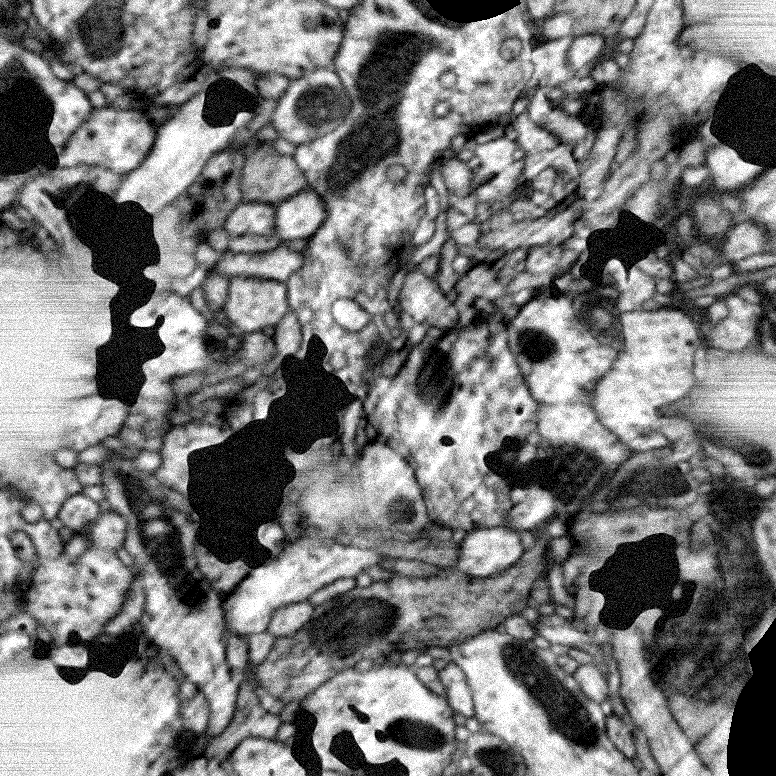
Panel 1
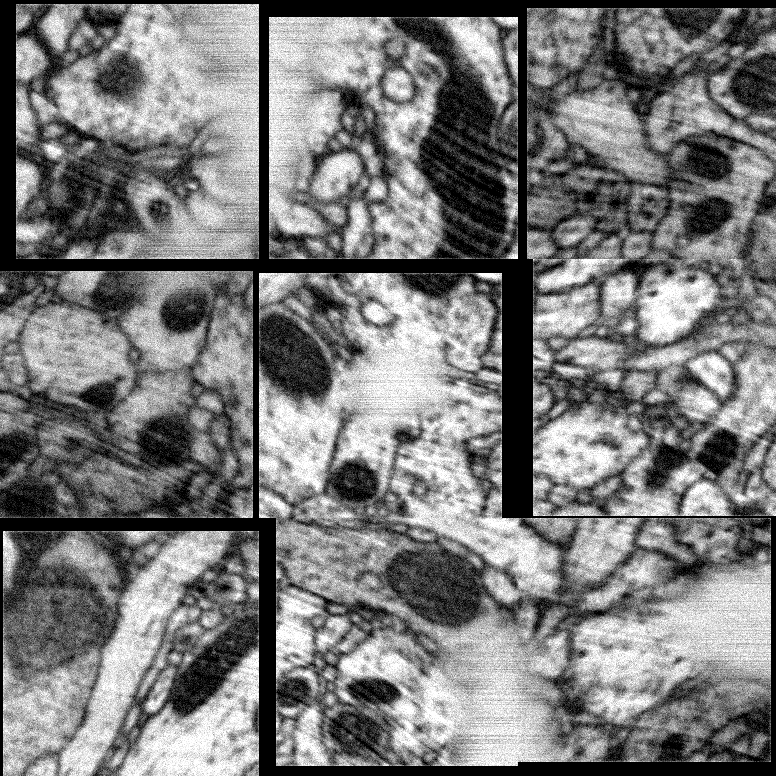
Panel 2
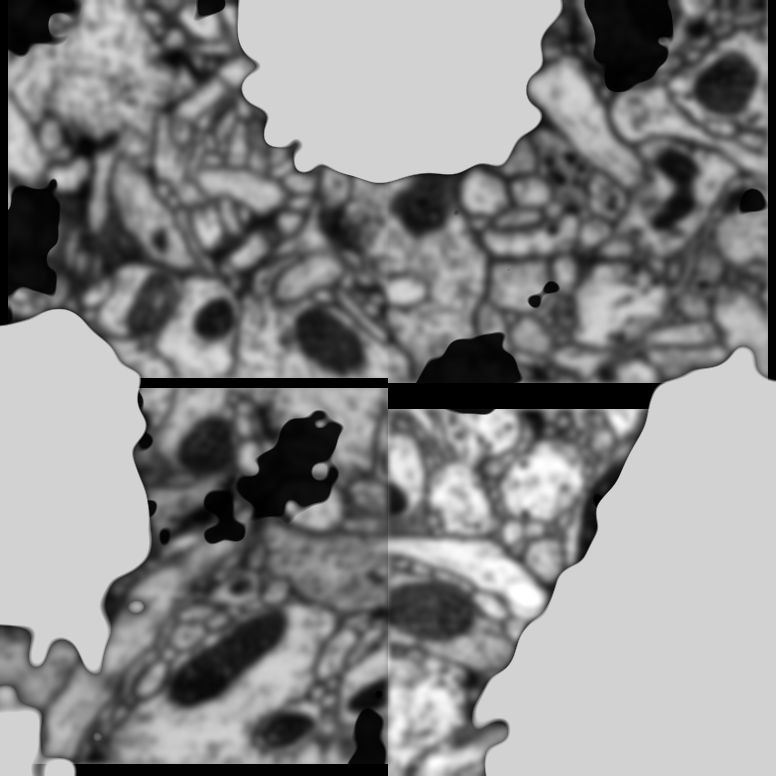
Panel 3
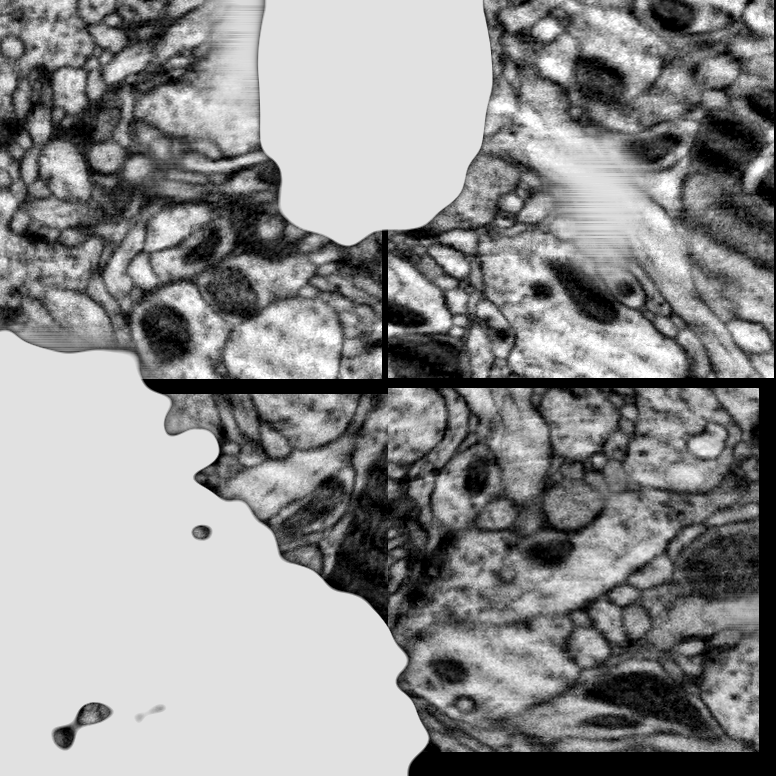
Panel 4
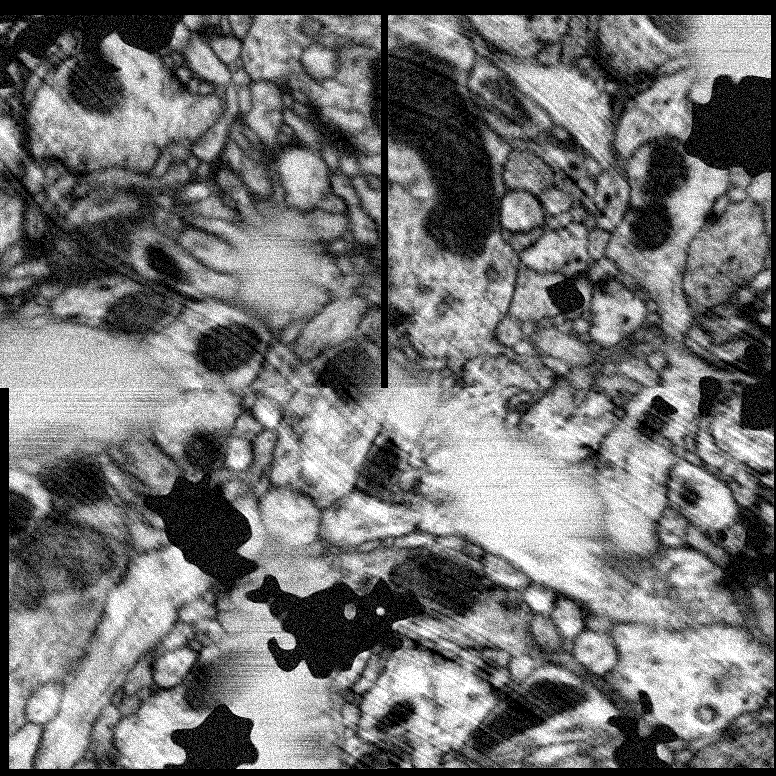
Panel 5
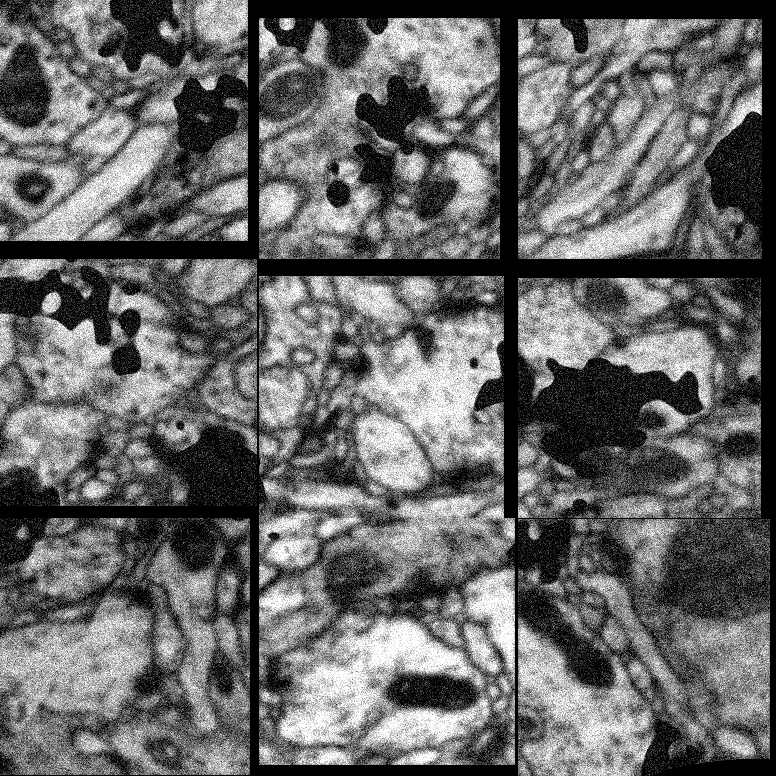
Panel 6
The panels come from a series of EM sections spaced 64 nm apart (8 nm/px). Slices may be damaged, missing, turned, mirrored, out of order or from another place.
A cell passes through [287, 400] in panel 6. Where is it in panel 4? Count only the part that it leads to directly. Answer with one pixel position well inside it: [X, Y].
[674, 404]

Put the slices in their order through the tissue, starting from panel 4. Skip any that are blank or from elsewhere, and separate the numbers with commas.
4, 5, 2, 3, 1, 6

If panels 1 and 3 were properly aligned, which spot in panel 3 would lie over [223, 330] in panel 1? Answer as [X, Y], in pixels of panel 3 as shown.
[553, 306]

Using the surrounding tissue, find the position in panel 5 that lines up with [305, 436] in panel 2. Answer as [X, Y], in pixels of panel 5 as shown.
[352, 430]

